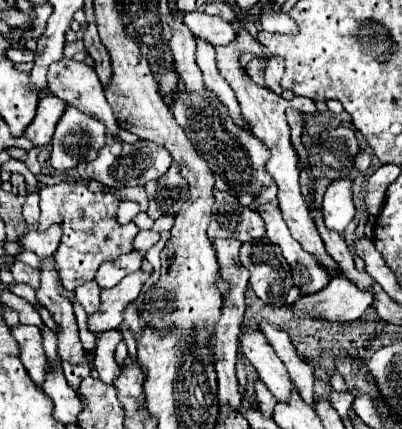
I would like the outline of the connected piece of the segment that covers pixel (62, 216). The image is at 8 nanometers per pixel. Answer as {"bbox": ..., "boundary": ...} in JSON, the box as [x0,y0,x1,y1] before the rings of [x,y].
{"bbox":[39,181,139,291],"boundary":[[[83,181],[75,183],[55,183],[43,185],[41,191],[41,217],[39,231],[47,231],[53,223],[59,223],[63,229],[61,245],[55,253],[55,267],[59,271],[61,283],[67,291],[75,291],[85,281],[93,281],[97,269],[105,261],[113,261],[123,253],[133,251],[133,239],[139,233],[139,227],[131,221],[129,225],[117,223],[117,197],[111,193],[93,193]]]}

